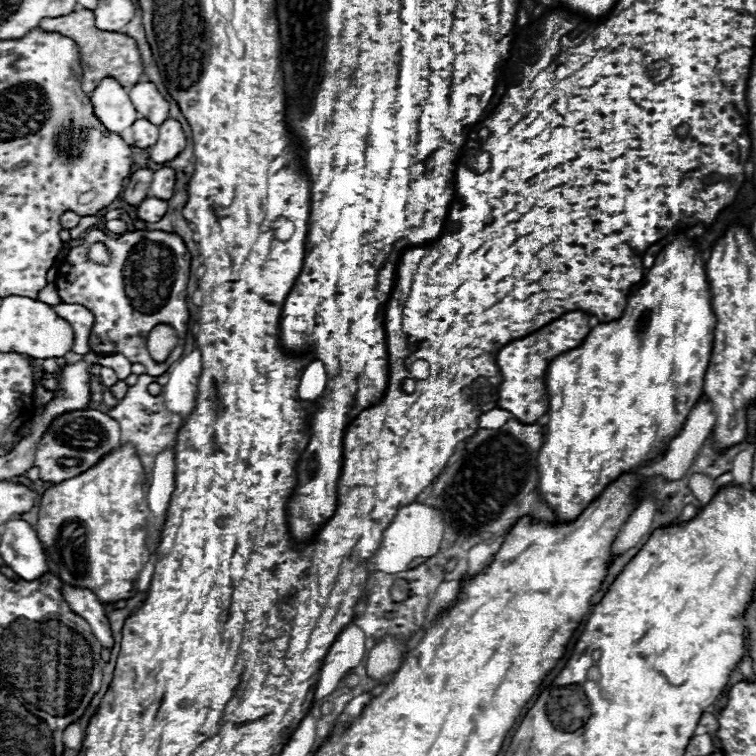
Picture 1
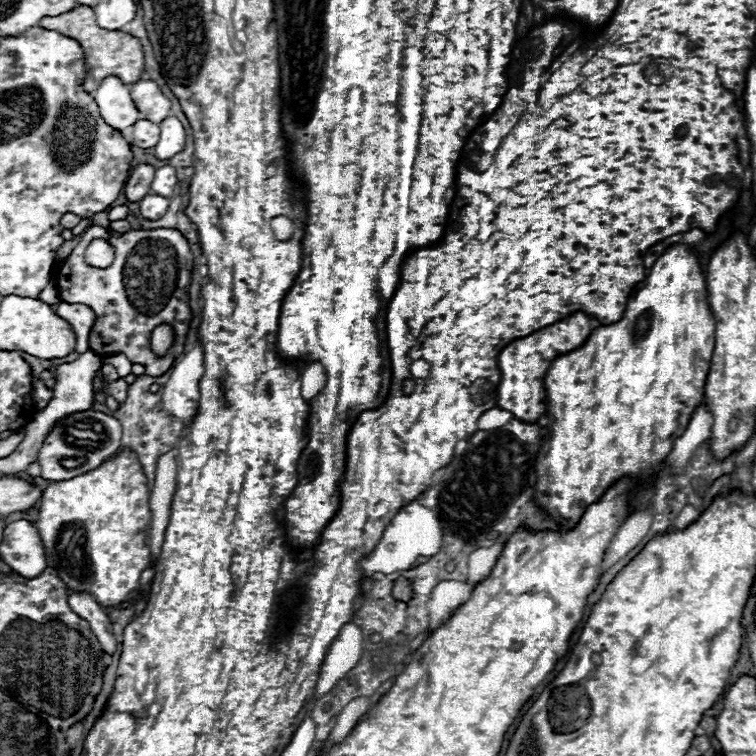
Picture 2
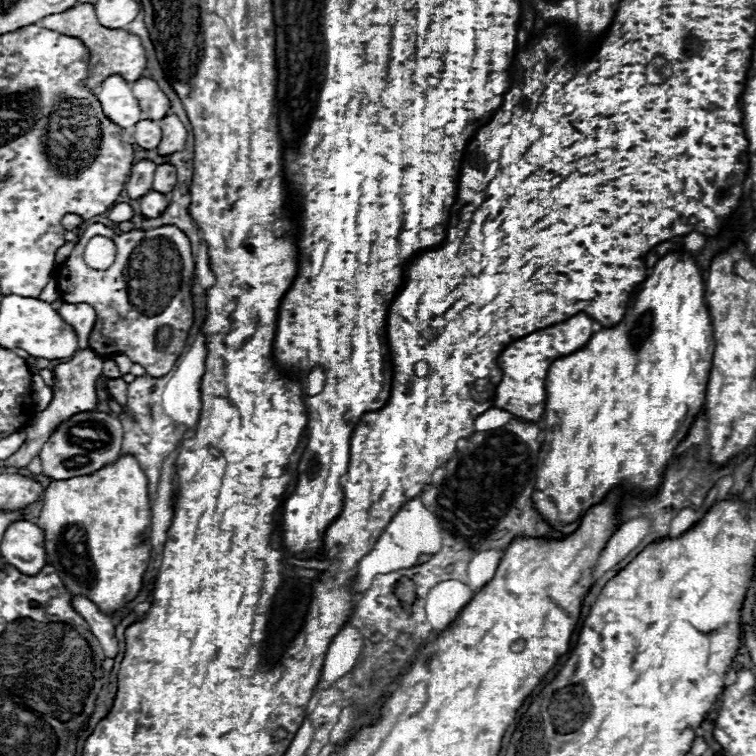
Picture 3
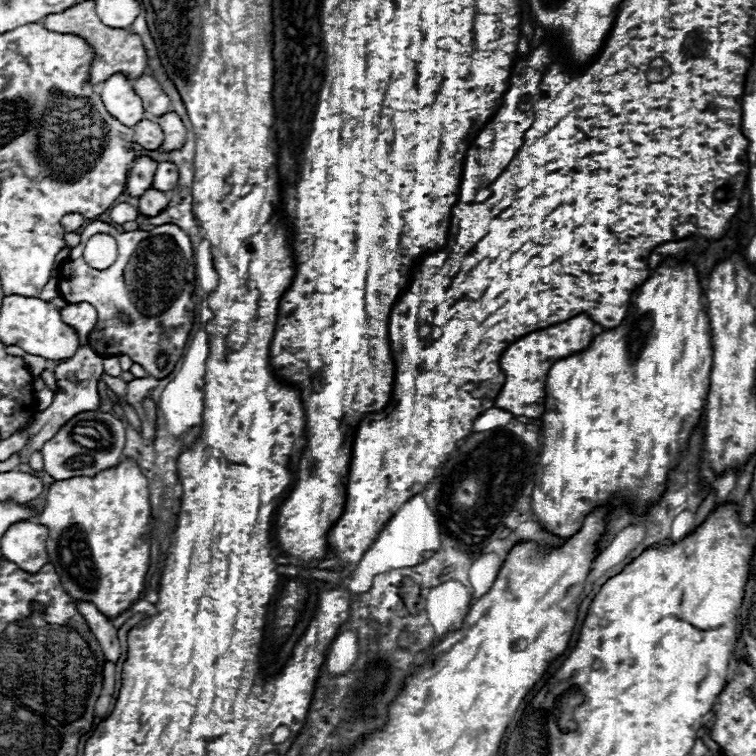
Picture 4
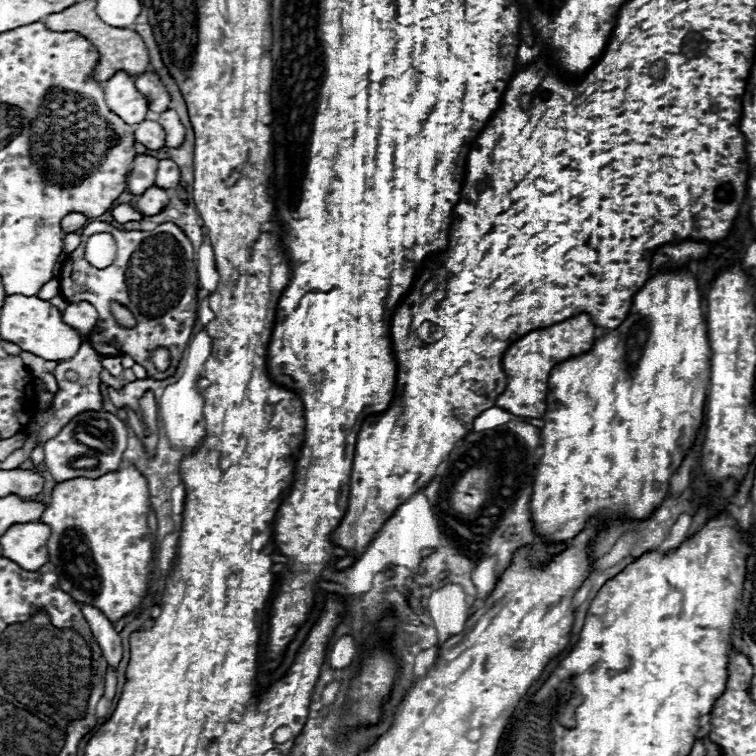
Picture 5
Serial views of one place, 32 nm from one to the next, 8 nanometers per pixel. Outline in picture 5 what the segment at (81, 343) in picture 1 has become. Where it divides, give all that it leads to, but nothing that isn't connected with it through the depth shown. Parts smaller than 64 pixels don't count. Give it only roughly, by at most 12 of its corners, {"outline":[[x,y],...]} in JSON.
{"outline":[[70,302],[62,312],[66,324],[86,336],[98,312],[90,302]]}

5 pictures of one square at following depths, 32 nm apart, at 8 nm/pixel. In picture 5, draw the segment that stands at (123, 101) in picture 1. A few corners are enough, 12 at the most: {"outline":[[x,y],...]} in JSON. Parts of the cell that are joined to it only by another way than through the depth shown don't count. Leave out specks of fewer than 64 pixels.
{"outline":[[124,70],[104,82],[104,98],[126,124],[146,120],[148,102]]}

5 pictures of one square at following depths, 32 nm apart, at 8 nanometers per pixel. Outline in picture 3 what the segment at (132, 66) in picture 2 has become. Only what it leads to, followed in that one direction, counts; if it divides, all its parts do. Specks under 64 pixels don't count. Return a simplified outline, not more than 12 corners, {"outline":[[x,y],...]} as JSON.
{"outline":[[94,4],[38,24],[86,44],[96,88],[112,74],[134,82],[146,70],[140,38],[102,26]]}

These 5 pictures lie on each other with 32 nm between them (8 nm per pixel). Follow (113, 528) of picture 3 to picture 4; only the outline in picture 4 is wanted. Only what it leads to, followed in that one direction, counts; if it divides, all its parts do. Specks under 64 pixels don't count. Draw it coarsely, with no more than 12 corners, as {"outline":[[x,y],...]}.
{"outline":[[134,460],[54,482],[38,522],[74,600],[118,618],[150,568]]}

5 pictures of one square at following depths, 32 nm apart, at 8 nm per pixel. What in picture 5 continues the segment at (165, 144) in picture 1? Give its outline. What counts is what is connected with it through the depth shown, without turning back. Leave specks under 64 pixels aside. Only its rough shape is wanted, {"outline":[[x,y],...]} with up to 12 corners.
{"outline":[[174,110],[156,114],[166,130],[166,148],[184,142],[186,128]]}

